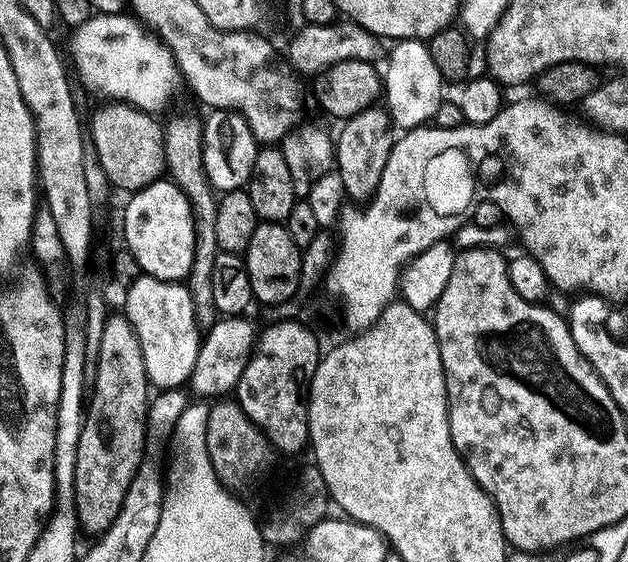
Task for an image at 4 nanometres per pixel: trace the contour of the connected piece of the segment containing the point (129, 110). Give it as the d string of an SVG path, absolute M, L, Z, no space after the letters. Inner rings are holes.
M109 101L101 106L101 110L92 111L93 138L111 185L117 191L135 192L161 181L167 171L165 127L159 122L161 119L127 102Z

